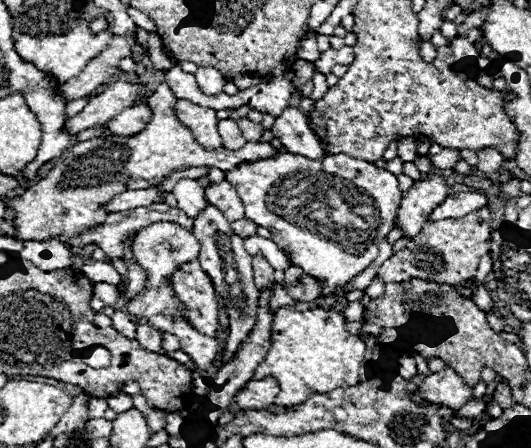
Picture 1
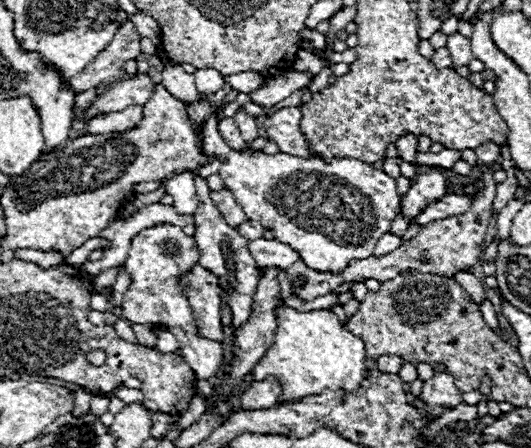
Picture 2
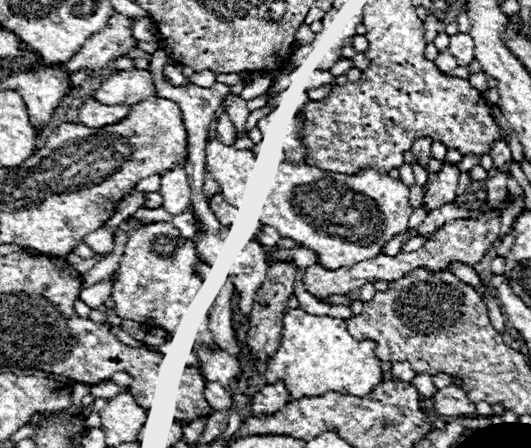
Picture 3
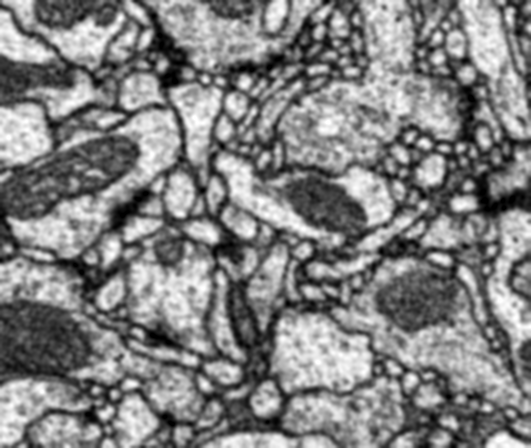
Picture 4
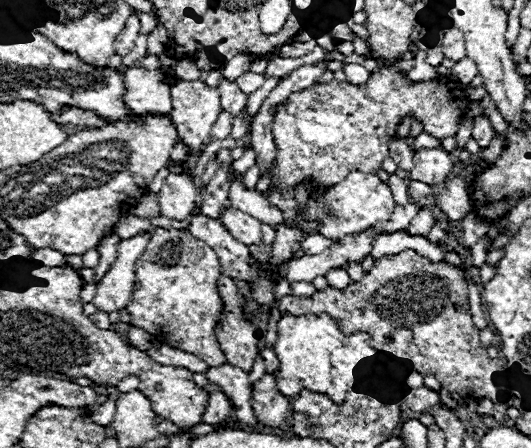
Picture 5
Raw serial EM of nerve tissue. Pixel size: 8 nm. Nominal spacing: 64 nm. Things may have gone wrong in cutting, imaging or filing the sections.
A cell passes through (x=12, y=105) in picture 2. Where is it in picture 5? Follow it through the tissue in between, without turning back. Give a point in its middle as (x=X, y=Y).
(x=18, y=133)

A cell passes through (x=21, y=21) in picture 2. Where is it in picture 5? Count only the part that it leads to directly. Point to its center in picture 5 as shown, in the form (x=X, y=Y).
(x=81, y=14)

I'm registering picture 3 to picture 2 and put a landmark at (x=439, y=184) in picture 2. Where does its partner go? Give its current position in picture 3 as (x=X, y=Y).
(x=454, y=191)

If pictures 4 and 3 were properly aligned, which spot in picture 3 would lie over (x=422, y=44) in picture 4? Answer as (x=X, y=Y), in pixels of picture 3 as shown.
(x=427, y=47)

